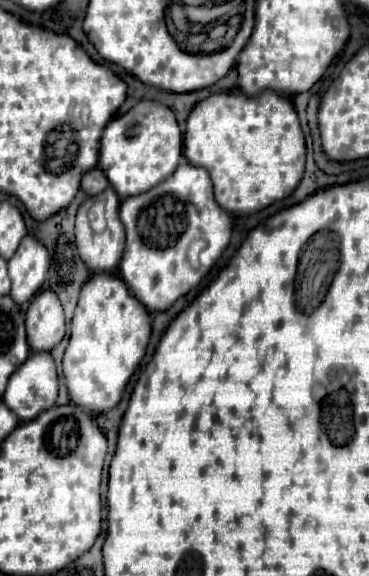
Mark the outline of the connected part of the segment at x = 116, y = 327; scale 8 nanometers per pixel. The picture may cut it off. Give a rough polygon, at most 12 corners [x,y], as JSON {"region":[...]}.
{"region":[[118,274],[82,286],[62,358],[90,416],[120,402],[150,340]]}

